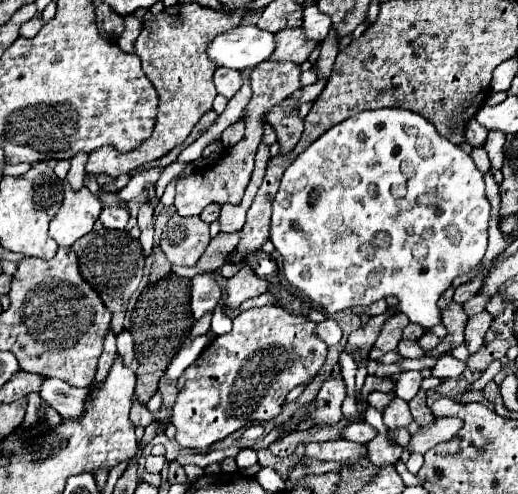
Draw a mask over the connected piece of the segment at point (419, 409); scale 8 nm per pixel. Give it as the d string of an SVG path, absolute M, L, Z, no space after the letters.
M419 391L419 393L408 402L411 415L417 425L425 425L427 421L433 421L433 419L435 419L433 413L431 413L431 409L427 407L425 399L427 399L427 393L425 393L425 391Z

